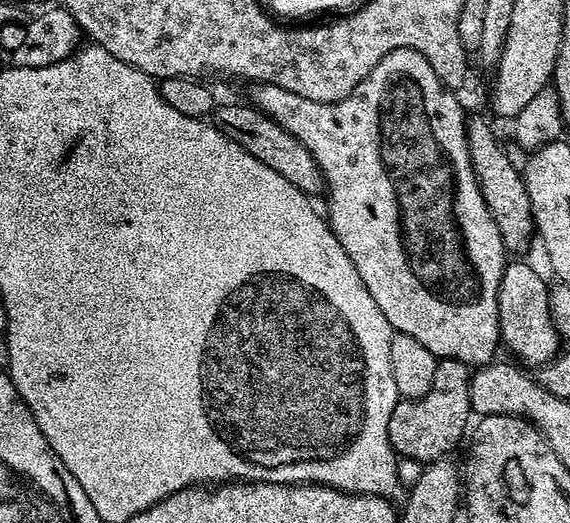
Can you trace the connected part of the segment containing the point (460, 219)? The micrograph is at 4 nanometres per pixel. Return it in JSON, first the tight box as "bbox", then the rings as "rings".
{"bbox":[249,48,508,368],"rings":[[[396,48],[392,52],[388,52],[388,56],[384,56],[384,60],[380,60],[380,64],[376,64],[376,68],[372,68],[372,72],[368,72],[368,76],[364,76],[364,80],[360,80],[360,84],[356,84],[356,88],[352,88],[352,92],[348,96],[344,96],[344,100],[339,102],[308,100],[304,96],[296,96],[296,92],[288,92],[288,88],[280,88],[276,84],[268,84],[267,82],[257,83],[253,89],[254,91],[251,92],[249,101],[257,106],[258,109],[264,111],[272,120],[276,120],[276,124],[280,124],[285,130],[292,132],[292,136],[296,136],[300,140],[300,144],[304,144],[304,148],[308,148],[308,152],[312,152],[316,164],[322,170],[324,199],[326,198],[324,217],[330,224],[330,231],[334,233],[336,240],[340,240],[340,248],[344,248],[344,252],[348,252],[348,260],[352,260],[356,272],[360,272],[360,280],[364,284],[364,288],[368,288],[368,293],[372,296],[372,300],[376,300],[376,308],[380,308],[380,312],[384,312],[384,320],[388,320],[390,329],[404,336],[412,336],[412,340],[416,340],[419,344],[424,344],[424,348],[428,348],[428,352],[432,352],[432,356],[437,359],[451,358],[452,360],[463,362],[471,368],[485,366],[486,363],[495,361],[497,354],[494,353],[500,350],[500,339],[498,336],[498,288],[500,286],[500,276],[504,272],[508,261],[508,251],[505,244],[502,243],[500,228],[496,228],[496,220],[492,220],[492,212],[488,212],[488,206],[484,204],[484,196],[478,187],[478,178],[474,174],[472,160],[468,156],[468,148],[466,147],[468,114],[462,111],[462,106],[458,103],[459,95],[442,83],[440,76],[436,76],[433,66],[428,64],[426,57],[420,52],[408,48]]]}

